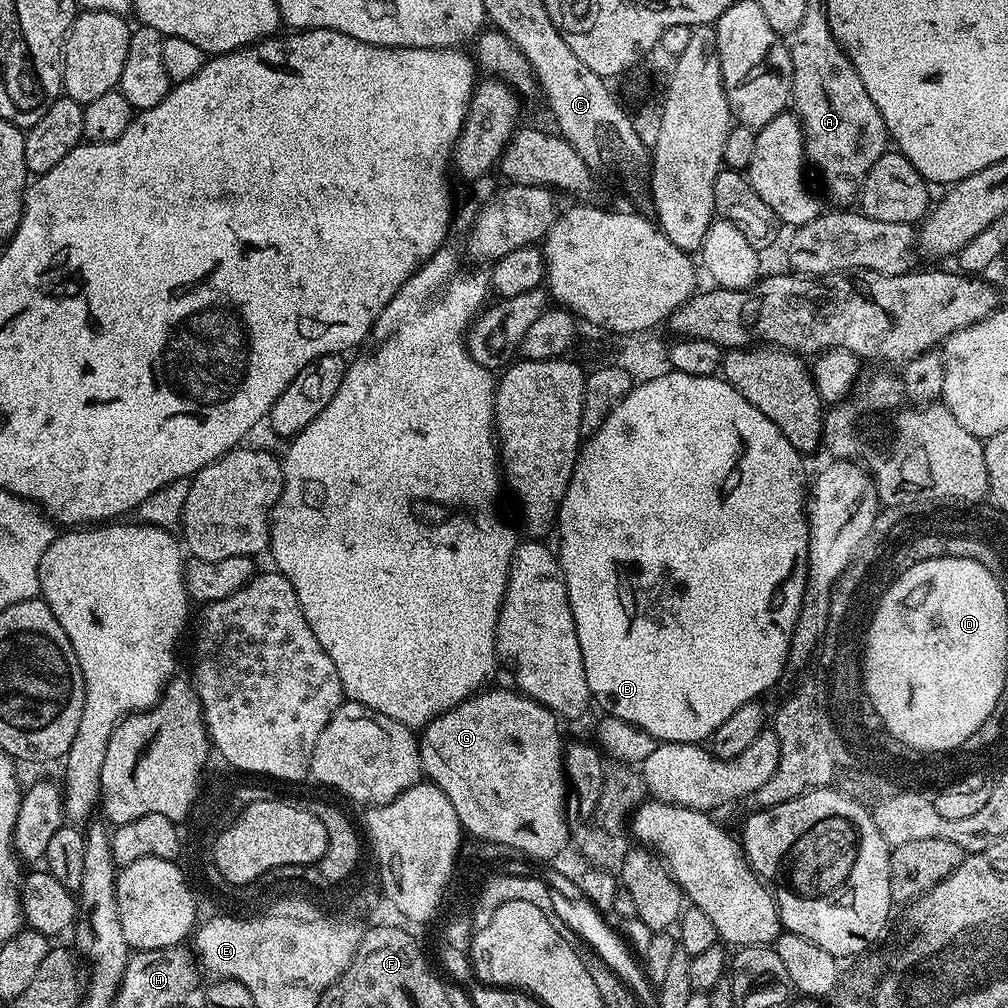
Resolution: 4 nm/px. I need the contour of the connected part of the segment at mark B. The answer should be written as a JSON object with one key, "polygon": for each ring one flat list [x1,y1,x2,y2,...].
{"polygon":[[670,372,664,377,654,378,653,381,637,383,624,395,610,410,610,414,598,426,598,430,581,443,580,453,574,466,574,474,570,478,570,486,566,486,566,494,562,498,562,506,558,517,558,536,560,532,560,548,558,557,561,572,565,578,566,594,569,596,570,610,573,612,574,626,577,628,578,643,581,647,582,661,586,670,586,681,589,682,591,699,600,703,601,713,624,719,640,728,646,734,653,737,657,742,665,744,700,744,707,741,746,702,763,697,763,692,768,692,780,680,784,668,789,667,788,655,790,654,790,638,794,634,794,626,798,622,798,610,802,610,802,594,806,590,806,574,808,573,808,513,806,511,806,484,804,488,804,460,805,457,790,442,786,442,786,434,758,410,758,406,750,406,738,390,719,375,695,376,694,374,682,374]]}

